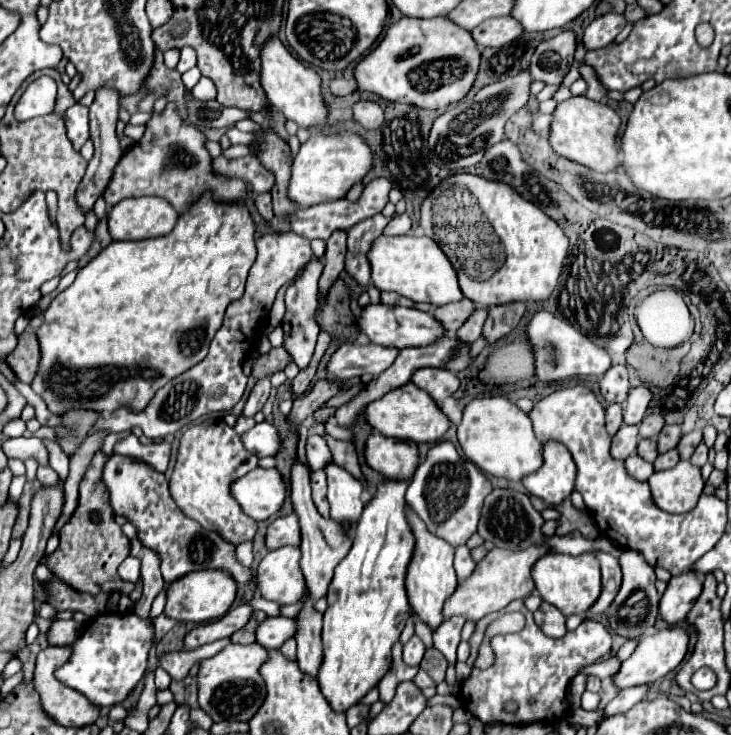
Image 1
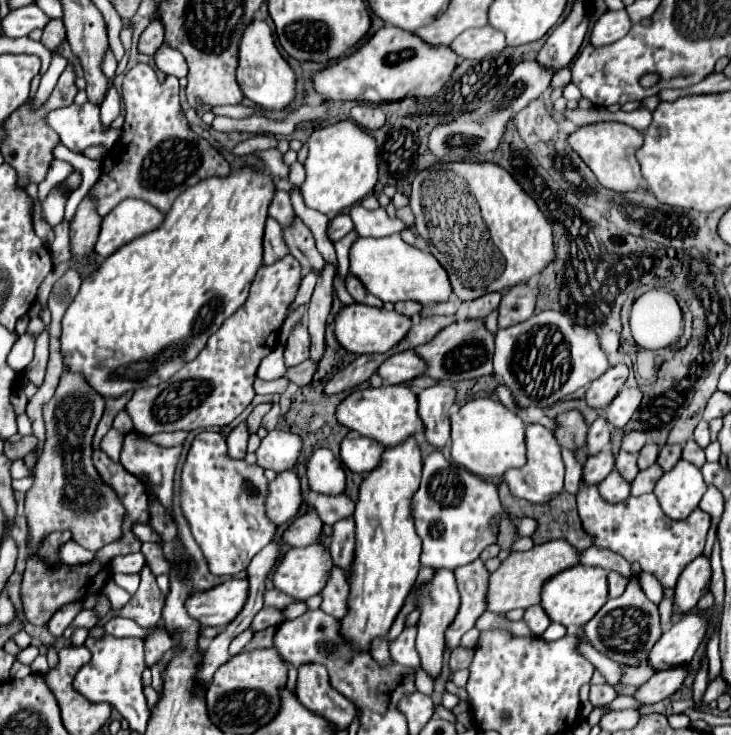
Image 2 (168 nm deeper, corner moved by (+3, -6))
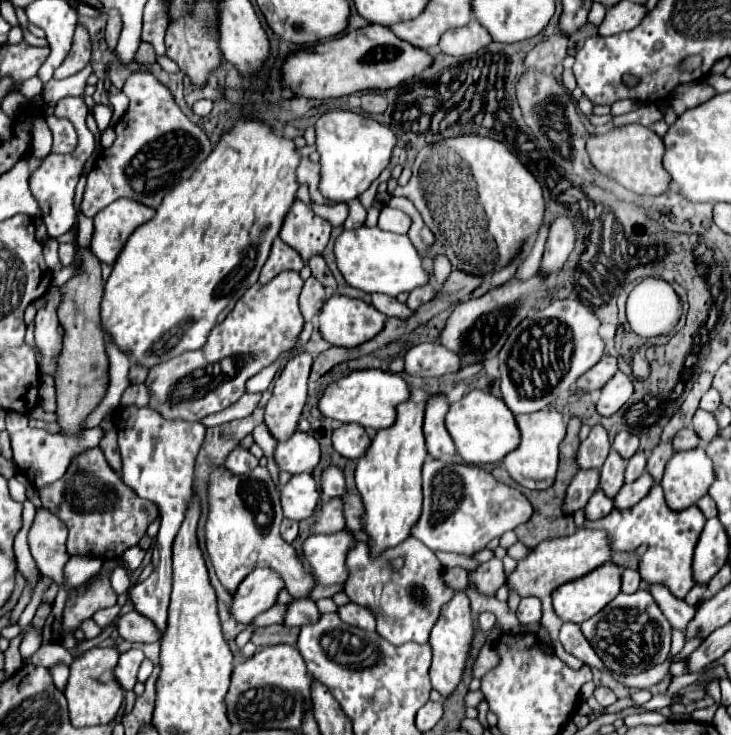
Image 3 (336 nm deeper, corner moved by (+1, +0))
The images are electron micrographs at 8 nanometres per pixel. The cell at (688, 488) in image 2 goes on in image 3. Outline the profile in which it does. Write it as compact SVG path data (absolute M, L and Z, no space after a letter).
M698 446L686 452L674 452L666 464L660 486L664 488L666 504L672 510L684 510L708 494L712 482L712 462L706 456L704 446Z

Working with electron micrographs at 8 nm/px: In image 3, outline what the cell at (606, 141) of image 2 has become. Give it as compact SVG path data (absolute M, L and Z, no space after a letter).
M626 124L612 128L604 134L592 134L586 142L586 150L594 168L624 186L634 194L662 194L670 188L670 176L662 168L664 142L662 138L642 124Z

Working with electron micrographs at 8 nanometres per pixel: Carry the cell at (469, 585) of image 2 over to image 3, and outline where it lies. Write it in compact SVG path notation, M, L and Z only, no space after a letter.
M492 558L484 564L480 564L476 570L468 574L470 584L484 596L496 596L496 590L504 584L506 574L502 570L502 560Z

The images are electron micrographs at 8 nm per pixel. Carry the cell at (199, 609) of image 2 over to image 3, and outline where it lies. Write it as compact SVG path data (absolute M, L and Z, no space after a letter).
M254 570L240 582L238 590L232 594L230 616L240 624L248 624L256 614L276 604L276 596L282 588L282 578L272 570Z

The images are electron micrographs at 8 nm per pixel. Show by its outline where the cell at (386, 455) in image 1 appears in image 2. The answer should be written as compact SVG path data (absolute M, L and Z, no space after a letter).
M348 436L340 444L340 458L342 462L358 474L368 474L380 464L380 456L384 452L384 446L380 446L372 438L364 436Z

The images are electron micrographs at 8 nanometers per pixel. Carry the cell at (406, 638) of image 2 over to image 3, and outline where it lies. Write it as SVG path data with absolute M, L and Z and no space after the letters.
M408 538L402 546L390 550L390 554L406 554L406 566L398 570L398 574L390 574L382 562L370 562L368 550L364 542L354 542L348 552L346 568L348 580L344 582L344 592L352 602L366 606L376 619L376 631L384 640L394 646L402 646L406 642L424 644L428 642L428 634L440 614L440 606L454 596L442 580L442 564L438 562L432 550L426 550L422 542L416 538Z

